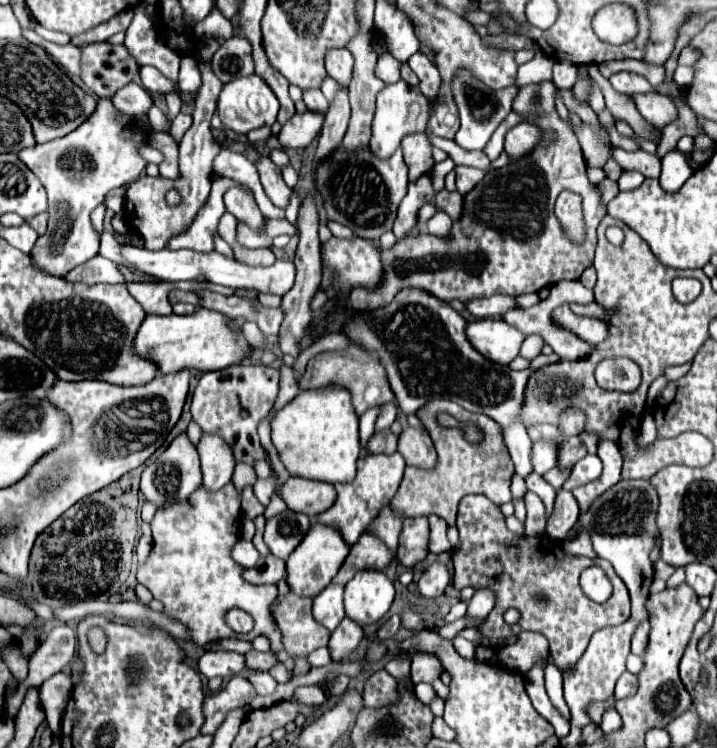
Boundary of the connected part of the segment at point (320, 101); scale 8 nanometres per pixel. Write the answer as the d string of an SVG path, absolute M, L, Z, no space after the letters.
M305 90L303 92L303 102L307 104L309 110L315 110L319 114L327 114L327 108L329 108L329 102L327 98L321 94L321 90Z

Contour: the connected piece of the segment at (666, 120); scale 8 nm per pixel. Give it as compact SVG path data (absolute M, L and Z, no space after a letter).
M637 94L633 96L635 102L637 102L637 108L641 112L641 116L653 124L653 126L667 126L671 122L677 120L677 106L675 102L671 102L669 96L663 96L663 94Z

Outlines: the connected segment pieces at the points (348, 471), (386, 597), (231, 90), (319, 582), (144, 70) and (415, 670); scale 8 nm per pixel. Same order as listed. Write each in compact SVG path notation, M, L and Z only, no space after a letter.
M325 386L299 392L271 420L271 442L291 476L321 480L329 484L351 482L355 462L361 452L359 416L351 406L351 396L341 386Z
M363 570L345 586L345 614L359 626L375 624L389 612L393 596L393 582L383 572Z
M255 74L225 84L217 100L217 114L223 126L237 134L247 134L249 130L271 126L277 120L277 112L279 112L279 100L275 98L275 94L271 94L271 88Z
M313 522L311 530L303 538L303 542L295 548L295 552L287 558L287 584L291 592L307 598L315 598L323 586L329 586L333 576L337 574L339 566L349 554L349 546L343 542L339 530L335 526L321 526L319 522Z
M141 66L141 82L143 82L143 88L149 90L149 92L159 92L159 94L169 94L169 92L177 92L179 94L179 88L173 80L165 78L157 68L153 66Z
M413 654L411 662L411 680L413 684L419 682L433 682L443 672L443 664L435 654Z

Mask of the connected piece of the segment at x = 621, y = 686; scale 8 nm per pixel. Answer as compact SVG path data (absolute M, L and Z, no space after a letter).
M623 672L621 678L617 680L617 686L615 686L615 698L621 700L621 698L627 698L631 694L635 694L635 690L639 690L639 680L635 674L631 672Z

